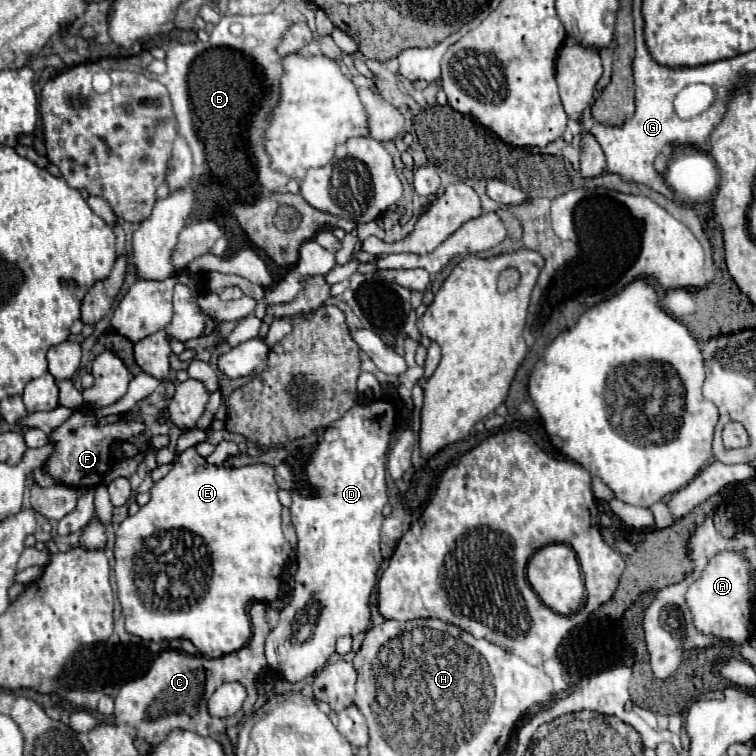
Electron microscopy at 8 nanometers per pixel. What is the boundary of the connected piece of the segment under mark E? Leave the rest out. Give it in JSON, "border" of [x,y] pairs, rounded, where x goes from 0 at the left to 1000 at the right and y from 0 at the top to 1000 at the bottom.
{"border":[[[257,593],[233,603],[230,619],[198,646],[198,664],[153,701],[151,757],[167,836],[204,849],[249,844],[275,870],[320,857],[333,839],[328,799],[336,794],[365,794],[370,759],[384,735],[384,722],[370,696],[373,667],[365,651],[362,619],[354,614],[320,619],[278,616]]]}

